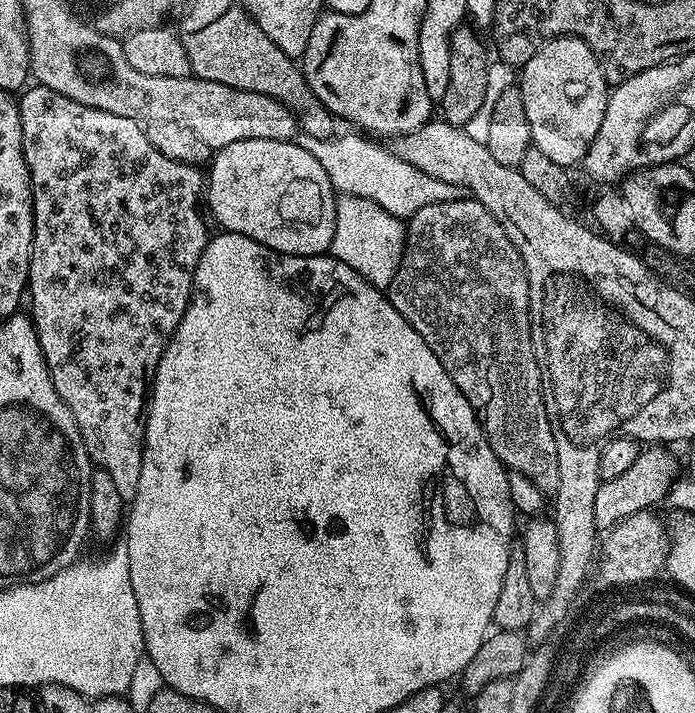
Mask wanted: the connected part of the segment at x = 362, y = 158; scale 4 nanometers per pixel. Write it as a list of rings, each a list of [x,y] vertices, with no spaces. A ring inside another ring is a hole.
[[[300,132],[294,140],[295,144],[302,146],[302,150],[310,150],[310,154],[318,158],[318,163],[321,164],[322,170],[326,170],[337,193],[364,198],[401,218],[410,218],[415,212],[422,210],[422,206],[461,199],[462,189],[458,186],[432,178],[430,174],[418,170],[418,166],[402,162],[402,158],[394,155],[389,147],[382,148],[370,141],[373,139],[367,135],[352,132],[346,133],[345,136],[337,134],[328,140],[312,138],[309,134]]]

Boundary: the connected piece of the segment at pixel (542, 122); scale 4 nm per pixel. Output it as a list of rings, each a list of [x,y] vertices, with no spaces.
[[[581,36],[545,40],[534,58],[519,69],[518,87],[530,122],[532,147],[566,170],[571,169],[571,164],[579,165],[598,134],[598,126],[602,126],[610,91],[604,68],[587,42]]]

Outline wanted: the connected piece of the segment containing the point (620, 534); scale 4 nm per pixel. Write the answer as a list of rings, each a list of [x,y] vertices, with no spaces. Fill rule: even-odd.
[[[649,510],[630,514],[613,528],[607,529],[605,538],[598,548],[598,568],[600,576],[608,584],[640,584],[652,582],[661,575],[662,569],[668,563],[669,533],[666,524],[656,517],[655,511]]]

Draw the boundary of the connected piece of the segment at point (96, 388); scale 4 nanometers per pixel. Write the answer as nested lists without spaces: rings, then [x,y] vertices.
[[[39,86],[29,87],[19,97],[18,103],[22,122],[22,146],[32,183],[34,230],[26,289],[27,299],[32,299],[32,324],[42,346],[48,373],[54,382],[54,390],[58,390],[58,398],[62,398],[70,414],[74,414],[74,422],[78,422],[82,442],[93,465],[106,470],[122,500],[131,502],[138,490],[138,478],[142,478],[144,422],[152,378],[164,353],[166,338],[175,334],[178,322],[182,322],[182,314],[186,314],[186,306],[192,297],[192,275],[198,266],[198,258],[202,258],[202,250],[210,239],[210,231],[208,232],[199,210],[196,209],[196,191],[205,187],[206,176],[197,165],[166,158],[166,154],[154,150],[154,146],[150,146],[150,138],[146,138],[141,121],[134,118],[122,118],[122,114],[106,114],[106,110],[82,106],[82,102],[74,102],[74,98],[66,98],[54,90]]]

